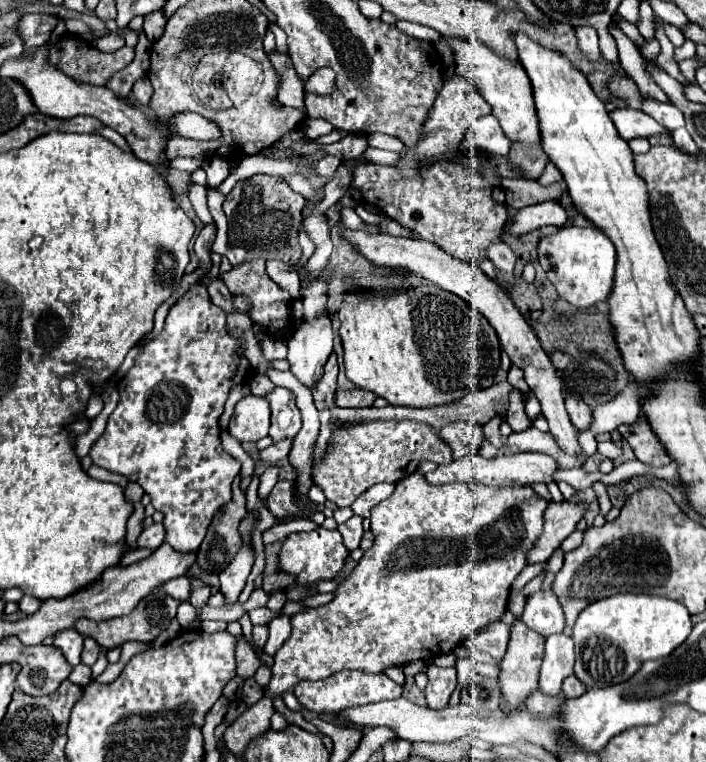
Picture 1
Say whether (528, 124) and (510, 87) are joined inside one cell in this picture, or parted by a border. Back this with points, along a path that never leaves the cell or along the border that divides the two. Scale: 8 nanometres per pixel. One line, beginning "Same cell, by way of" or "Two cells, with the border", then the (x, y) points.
Same cell, by way of (522, 104)

